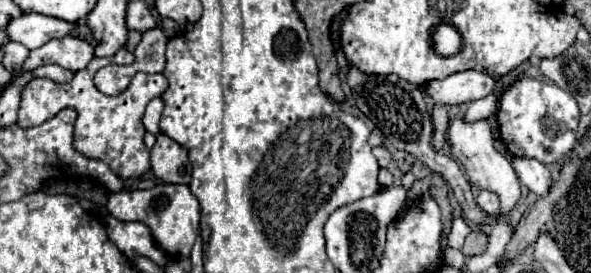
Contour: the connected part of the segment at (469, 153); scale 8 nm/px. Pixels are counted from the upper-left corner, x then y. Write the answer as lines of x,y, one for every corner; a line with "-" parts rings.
485,119
483,121
477,121
477,123
453,121
451,127
449,127
449,143
451,143
453,157
461,159
469,181
475,187
479,187
479,189
485,189
485,191
495,193
499,197
499,203
501,203
501,217
507,217
509,219
513,207
521,199
521,183
519,183
519,179
517,179
517,175
513,171
511,161
505,155
501,155
499,151
495,151
489,123

